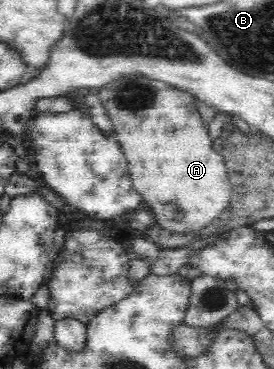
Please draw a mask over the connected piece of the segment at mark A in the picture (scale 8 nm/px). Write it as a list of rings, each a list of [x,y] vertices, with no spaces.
[[[141,74],[116,77],[96,92],[111,122],[113,136],[126,159],[132,187],[155,214],[157,225],[174,233],[187,233],[199,231],[217,219],[231,199],[231,184],[223,156],[213,145],[208,124],[201,119],[196,97]]]

